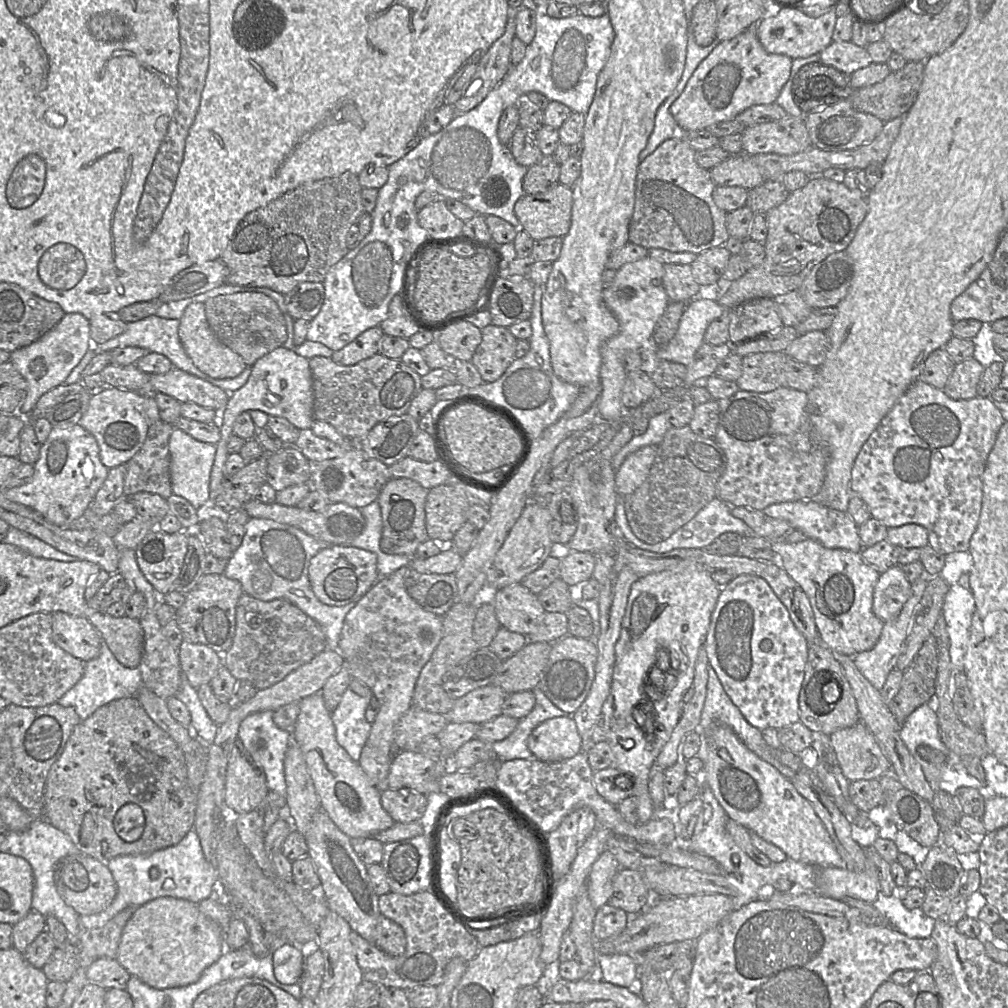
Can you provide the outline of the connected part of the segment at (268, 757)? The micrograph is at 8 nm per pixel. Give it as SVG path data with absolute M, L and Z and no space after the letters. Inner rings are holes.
M270 710L250 714L241 722L238 738L262 768L268 790L286 795L283 762L292 735L275 724L273 715Z

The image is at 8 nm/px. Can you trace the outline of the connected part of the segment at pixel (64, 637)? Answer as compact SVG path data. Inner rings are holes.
M52 613L52 638L57 646L84 662L96 658L103 644L99 631L83 617Z

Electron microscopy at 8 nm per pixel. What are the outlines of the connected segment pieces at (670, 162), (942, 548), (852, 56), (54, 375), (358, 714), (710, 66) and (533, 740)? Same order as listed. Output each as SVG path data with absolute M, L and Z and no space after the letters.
M681 137L666 140L640 162L637 169L635 204L628 229L628 242L646 249L661 248L671 252L689 252L696 255L721 247L729 239L726 228L727 213L717 207L712 198L716 185L710 172L695 161L696 151Z
M917 380L896 401L891 411L884 417L862 446L852 468L850 490L853 495L857 495L867 504L871 517L877 519L884 526L890 528L905 524L921 525L928 532L928 545L937 552L947 555L959 551L968 551L971 537L977 528L980 517L983 495L982 477L987 458L1004 422L1005 419L1002 413L990 398L976 396L968 400L955 400L947 396L942 389L935 388L926 382Z
M832 41L828 47L820 52L820 58L822 64L834 67L846 75L851 75L872 63L866 47L857 46L852 41Z
M65 313L46 334L32 344L10 353L10 361L28 383L28 392L17 415L31 413L38 399L49 390L63 385L78 365L91 342L89 320L80 313Z
M347 689L331 714L338 744L357 763L371 731L372 724L365 716L368 706L369 700Z
M756 26L730 40L720 42L697 66L683 92L670 107L679 130L706 130L714 123L735 120L751 106L774 103L790 77L792 61L793 59L786 55L768 53L757 37Z
M554 717L542 722L531 732L527 745L537 760L559 762L582 751L582 738L573 718Z

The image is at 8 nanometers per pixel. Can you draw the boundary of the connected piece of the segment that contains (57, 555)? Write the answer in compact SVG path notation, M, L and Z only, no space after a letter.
M14 527L9 529L3 542L12 544L30 555L39 558L63 562L74 562L79 560L77 557L65 554L40 539Z

